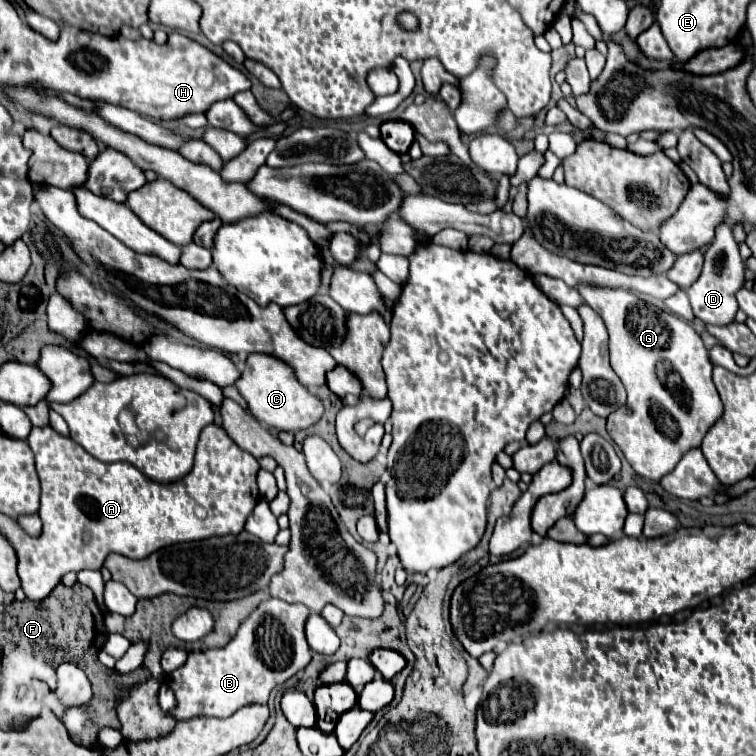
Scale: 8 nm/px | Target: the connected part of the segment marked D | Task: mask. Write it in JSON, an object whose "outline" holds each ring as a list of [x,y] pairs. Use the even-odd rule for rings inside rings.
{"outline":[[[719,223],[719,227],[715,229],[715,239],[705,253],[703,271],[701,271],[699,279],[695,281],[695,285],[691,285],[687,289],[695,317],[699,317],[703,323],[711,323],[711,325],[727,325],[727,323],[735,321],[735,313],[739,309],[735,293],[743,287],[743,271],[745,271],[743,259],[739,255],[737,241],[733,239],[731,225]]]}

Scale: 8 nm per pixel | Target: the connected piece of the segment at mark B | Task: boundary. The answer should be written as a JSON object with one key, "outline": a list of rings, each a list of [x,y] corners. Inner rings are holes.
{"outline":[[[271,597],[243,621],[229,645],[189,653],[187,663],[169,673],[169,687],[177,697],[177,709],[171,715],[177,721],[197,715],[223,719],[245,705],[267,703],[275,685],[285,683],[311,661],[311,649],[303,633],[307,617],[309,609],[305,605],[289,605]]]}

